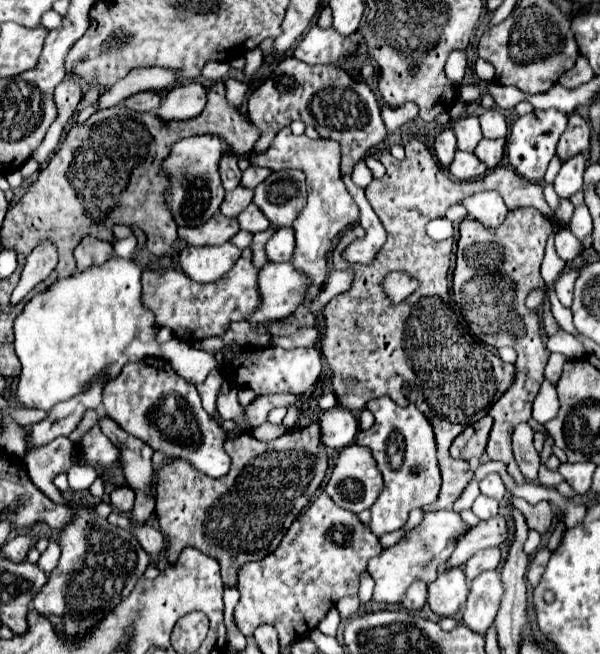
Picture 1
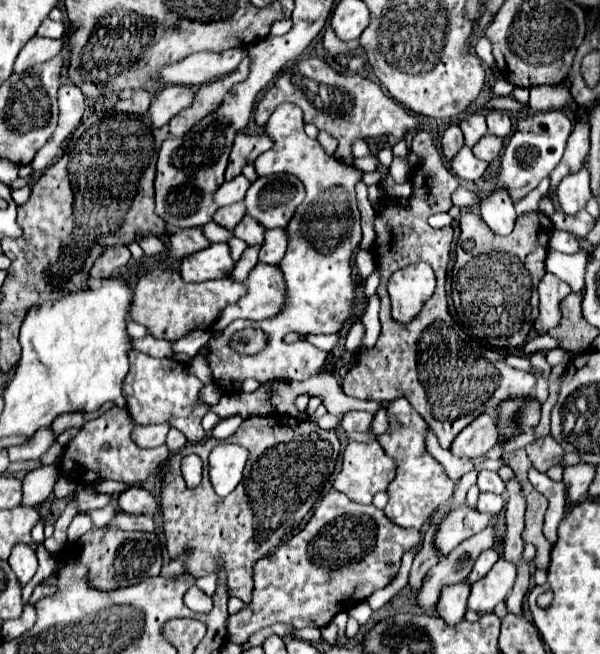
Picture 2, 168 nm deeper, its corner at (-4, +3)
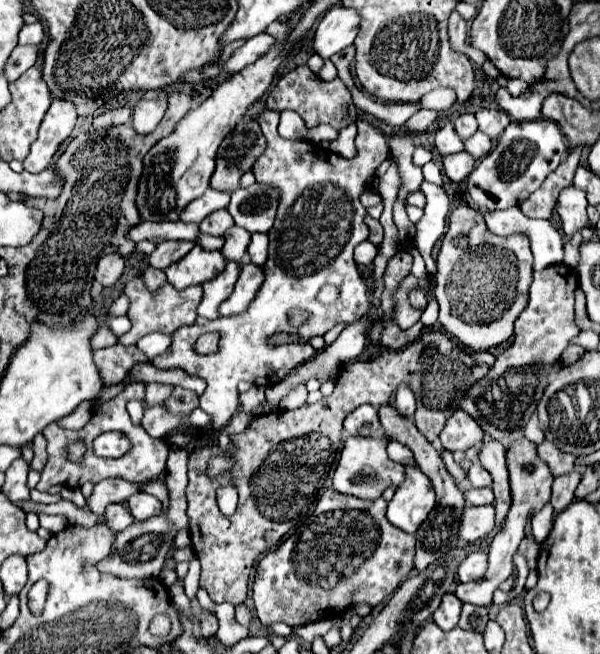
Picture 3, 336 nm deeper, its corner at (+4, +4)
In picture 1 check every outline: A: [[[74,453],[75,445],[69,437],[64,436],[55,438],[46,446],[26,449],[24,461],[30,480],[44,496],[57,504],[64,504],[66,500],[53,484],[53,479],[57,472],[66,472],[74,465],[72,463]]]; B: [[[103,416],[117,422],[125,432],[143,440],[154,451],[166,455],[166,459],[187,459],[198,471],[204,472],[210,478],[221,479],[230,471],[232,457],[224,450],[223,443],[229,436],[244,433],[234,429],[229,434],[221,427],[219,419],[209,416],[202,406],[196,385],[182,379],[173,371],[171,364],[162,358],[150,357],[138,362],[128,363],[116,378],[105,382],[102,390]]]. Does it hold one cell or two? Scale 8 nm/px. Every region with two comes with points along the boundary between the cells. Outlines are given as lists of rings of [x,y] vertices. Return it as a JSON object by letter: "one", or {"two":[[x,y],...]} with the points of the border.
{"A":"one","B":"one"}

